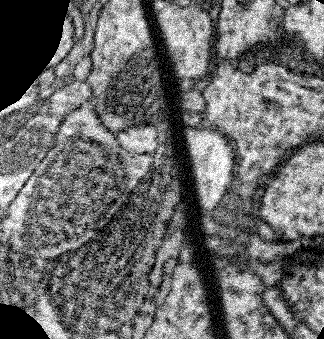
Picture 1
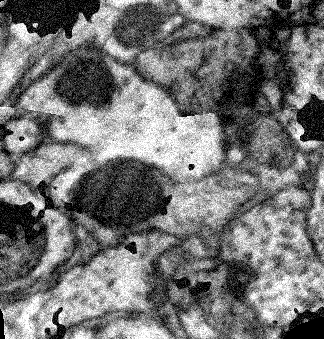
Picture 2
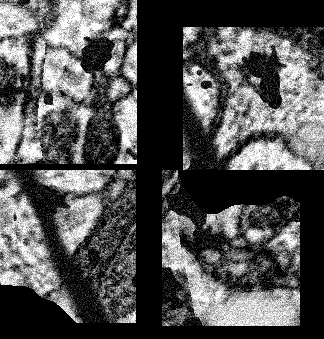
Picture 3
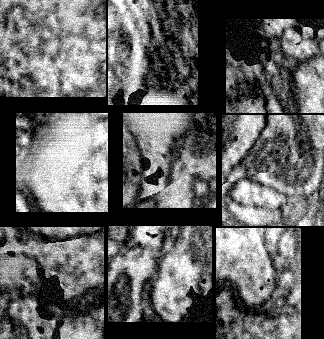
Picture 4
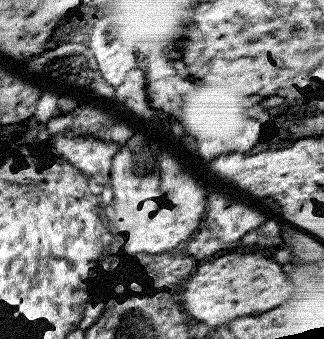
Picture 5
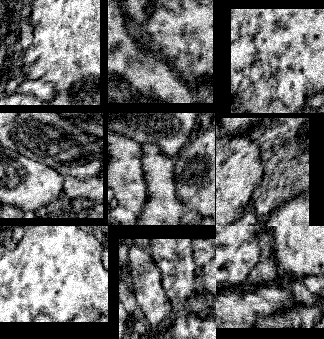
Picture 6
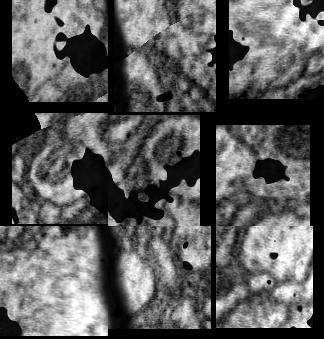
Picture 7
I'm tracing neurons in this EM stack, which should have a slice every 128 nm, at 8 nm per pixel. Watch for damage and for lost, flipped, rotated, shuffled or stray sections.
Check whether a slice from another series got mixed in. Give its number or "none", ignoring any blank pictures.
2

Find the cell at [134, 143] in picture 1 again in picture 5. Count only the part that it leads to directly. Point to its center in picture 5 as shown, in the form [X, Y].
[115, 55]

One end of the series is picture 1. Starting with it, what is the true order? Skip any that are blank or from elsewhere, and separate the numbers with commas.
1, 3, 4, 5, 6, 7

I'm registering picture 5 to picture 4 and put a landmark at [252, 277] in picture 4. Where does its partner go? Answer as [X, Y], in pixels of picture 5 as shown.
[184, 37]

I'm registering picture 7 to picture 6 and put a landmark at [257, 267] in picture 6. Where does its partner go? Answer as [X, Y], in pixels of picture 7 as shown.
[224, 254]

